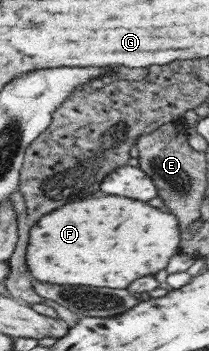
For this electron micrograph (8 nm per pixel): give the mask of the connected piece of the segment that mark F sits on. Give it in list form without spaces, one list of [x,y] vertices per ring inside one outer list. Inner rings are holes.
[[[96,192],[84,198],[84,202],[72,202],[56,210],[54,214],[43,216],[31,227],[26,255],[27,266],[33,280],[50,284],[128,288],[134,280],[164,270],[168,262],[180,252],[182,234],[180,219],[172,212],[164,212],[132,198],[116,198],[104,192]]]

